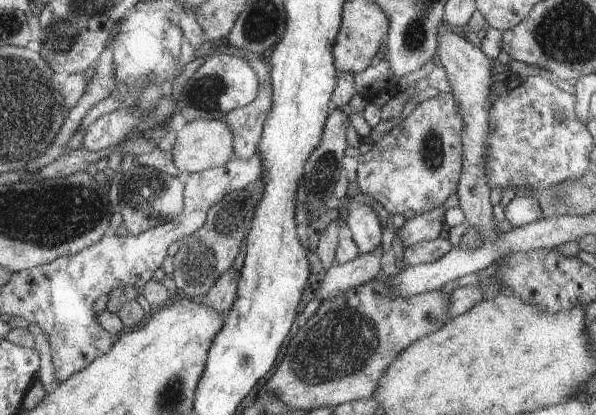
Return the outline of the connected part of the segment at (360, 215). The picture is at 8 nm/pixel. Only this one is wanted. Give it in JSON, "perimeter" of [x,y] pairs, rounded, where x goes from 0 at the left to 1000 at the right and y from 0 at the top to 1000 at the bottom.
{"perimeter":[[[614,492],[596,506],[582,506],[579,537],[584,542],[591,576],[606,612],[621,612],[631,595],[639,590],[641,545],[636,520],[622,494]]]}

